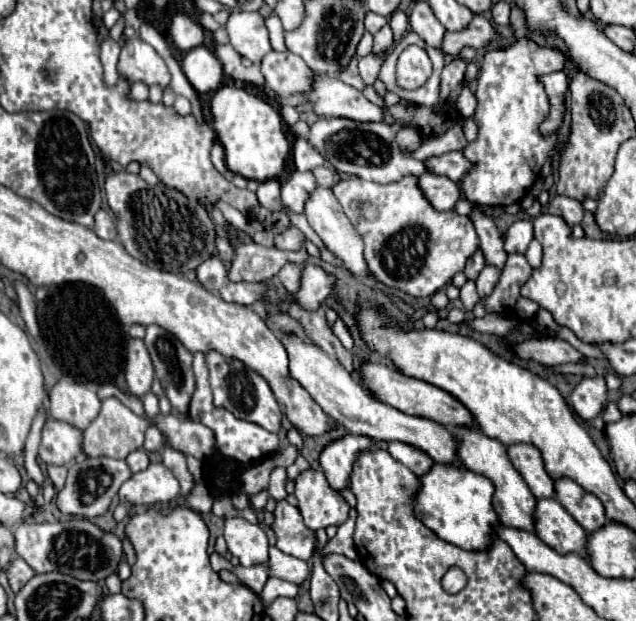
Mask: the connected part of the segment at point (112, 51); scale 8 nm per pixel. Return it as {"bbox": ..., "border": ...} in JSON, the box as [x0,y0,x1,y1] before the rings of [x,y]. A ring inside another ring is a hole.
{"bbox":[101,35,121,85],"border":[[[107,35],[101,43],[101,63],[103,63],[103,69],[105,69],[105,83],[107,85],[115,85],[117,79],[119,79],[119,73],[117,73],[119,51],[121,51],[121,45]]]}

